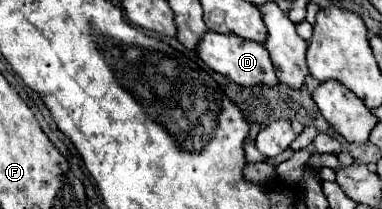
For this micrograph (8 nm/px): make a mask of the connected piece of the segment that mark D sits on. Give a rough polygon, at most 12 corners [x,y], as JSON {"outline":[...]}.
{"outline":[[207,30],[195,48],[239,86],[277,82],[263,44]]}

